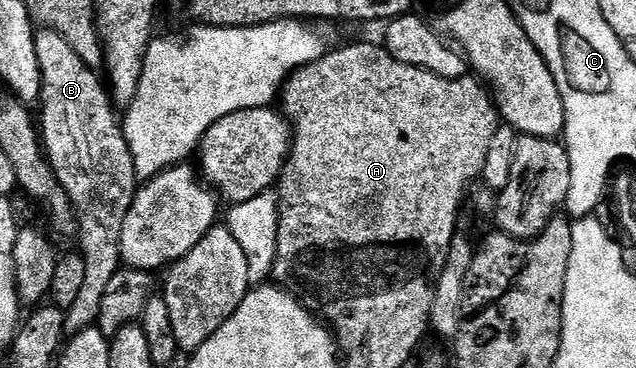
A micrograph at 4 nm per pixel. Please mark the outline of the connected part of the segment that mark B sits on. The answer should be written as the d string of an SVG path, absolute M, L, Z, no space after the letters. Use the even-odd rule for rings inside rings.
M40 29L36 33L36 50L38 51L38 67L42 71L42 91L38 102L38 128L42 134L44 142L44 152L48 155L48 163L52 170L58 175L58 179L62 183L62 187L66 191L66 195L70 195L72 205L76 208L76 219L78 222L78 252L84 258L86 263L86 280L82 283L82 291L78 291L78 299L74 299L74 303L70 303L70 307L66 311L66 329L69 334L80 333L83 329L90 329L95 326L98 319L98 311L102 311L102 295L109 285L110 279L114 279L114 275L122 268L120 259L120 244L122 243L122 223L126 223L126 215L132 206L132 200L136 198L136 190L138 188L138 178L136 168L134 167L134 159L130 155L130 147L124 138L121 118L116 117L117 110L114 108L114 102L110 96L109 90L106 88L105 82L96 78L97 72L89 68L86 63L82 63L82 59L78 59L74 49L70 47L70 43L66 43L66 39L62 39L60 35L49 29Z

